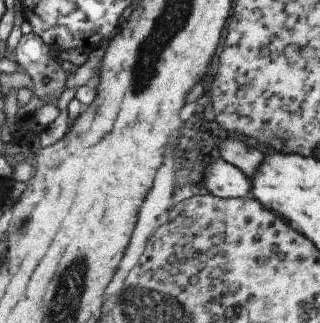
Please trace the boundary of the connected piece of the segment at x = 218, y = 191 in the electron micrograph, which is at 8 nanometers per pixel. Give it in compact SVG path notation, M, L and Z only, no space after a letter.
M221 157L206 164L201 176L196 182L215 197L250 197L249 178Z

